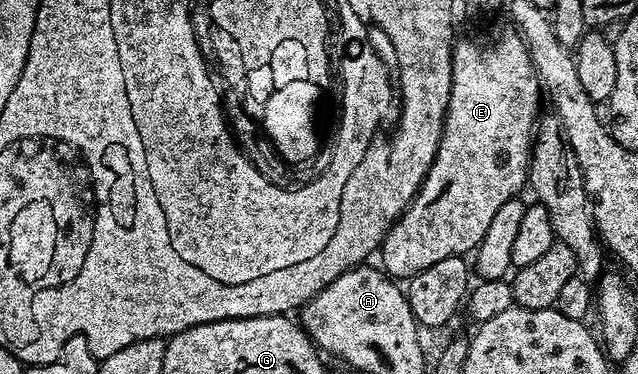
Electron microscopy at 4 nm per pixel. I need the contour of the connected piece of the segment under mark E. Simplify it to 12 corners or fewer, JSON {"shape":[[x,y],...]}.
{"shape":[[516,31],[454,43],[437,153],[379,247],[472,253],[528,169],[543,89]]}

